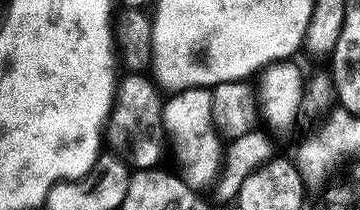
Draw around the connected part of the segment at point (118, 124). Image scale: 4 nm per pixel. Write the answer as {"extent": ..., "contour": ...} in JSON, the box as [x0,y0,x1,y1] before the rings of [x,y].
{"extent":[103,74,167,169],"contour":[[[125,74],[120,77],[113,109],[103,129],[104,139],[114,153],[123,154],[134,169],[156,168],[162,163],[161,151],[166,151],[167,141],[163,126],[163,96],[158,85],[145,74]]]}

